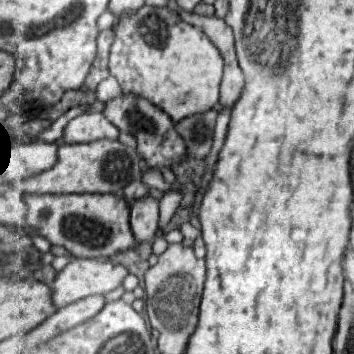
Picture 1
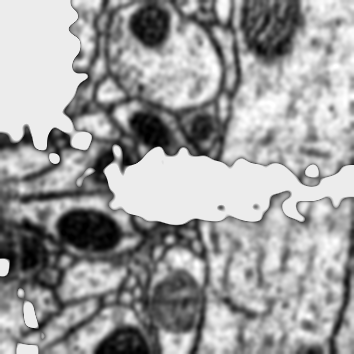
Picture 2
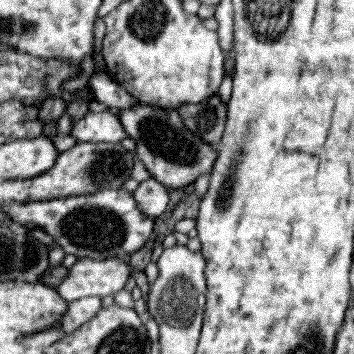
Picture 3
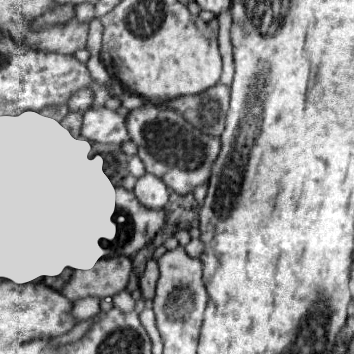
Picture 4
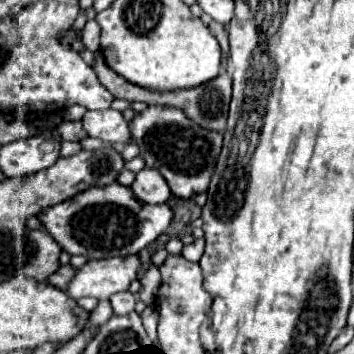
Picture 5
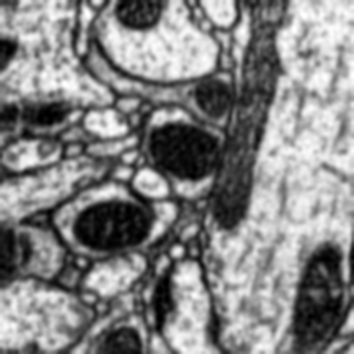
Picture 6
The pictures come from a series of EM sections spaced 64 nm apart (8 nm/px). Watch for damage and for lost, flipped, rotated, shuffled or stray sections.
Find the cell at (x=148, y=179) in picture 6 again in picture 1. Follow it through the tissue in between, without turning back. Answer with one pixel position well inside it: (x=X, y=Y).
(x=143, y=222)

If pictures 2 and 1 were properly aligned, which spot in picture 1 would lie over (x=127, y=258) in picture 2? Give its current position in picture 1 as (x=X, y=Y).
(x=127, y=258)

